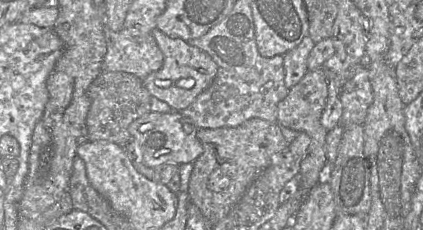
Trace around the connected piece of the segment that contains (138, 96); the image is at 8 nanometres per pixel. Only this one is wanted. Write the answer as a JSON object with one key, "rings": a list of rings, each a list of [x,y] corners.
{"rings":[[[114,71],[101,72],[88,89],[91,106],[86,124],[88,141],[109,141],[124,147],[128,157],[134,163],[140,163],[142,154],[137,143],[128,131],[129,125],[136,119],[148,114],[152,96],[142,80],[133,74]]]}

